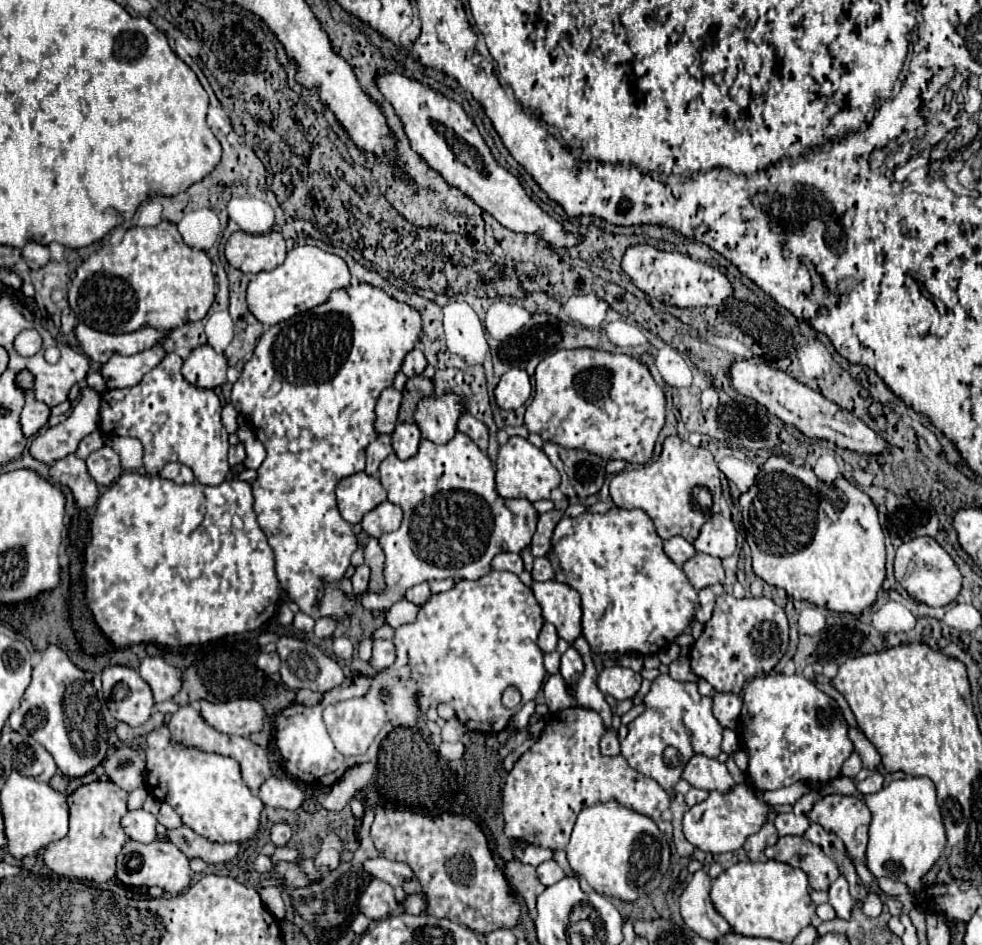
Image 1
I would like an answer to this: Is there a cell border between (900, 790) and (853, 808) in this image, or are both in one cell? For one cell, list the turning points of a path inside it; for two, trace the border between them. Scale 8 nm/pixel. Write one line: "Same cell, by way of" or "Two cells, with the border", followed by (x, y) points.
Two cells, with the border (823, 794), (854, 795), (864, 799), (867, 807), (871, 810), (872, 821), (869, 827), (868, 845), (864, 862)

